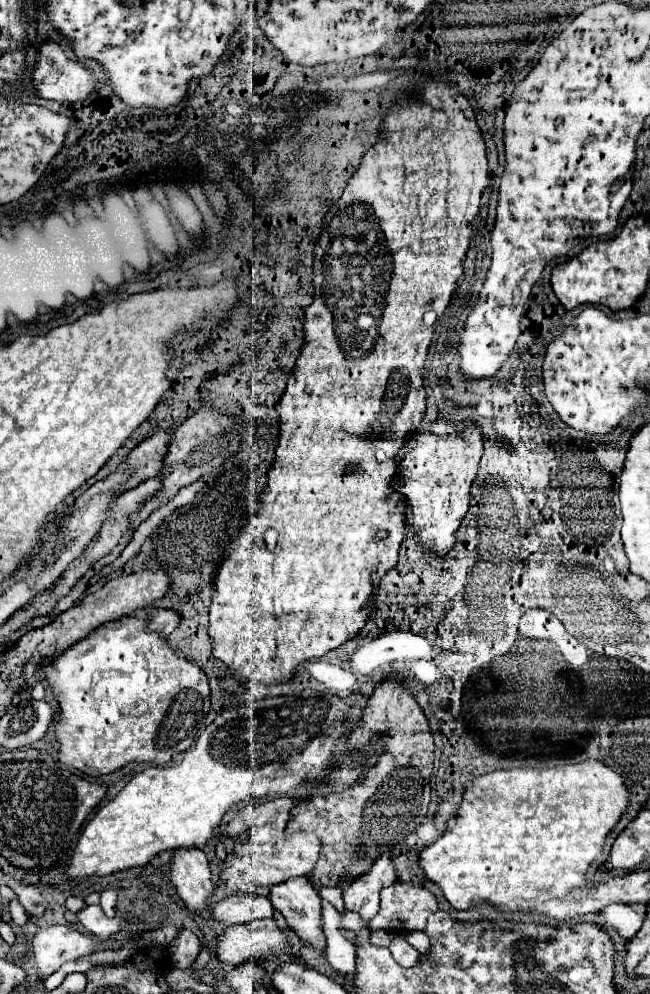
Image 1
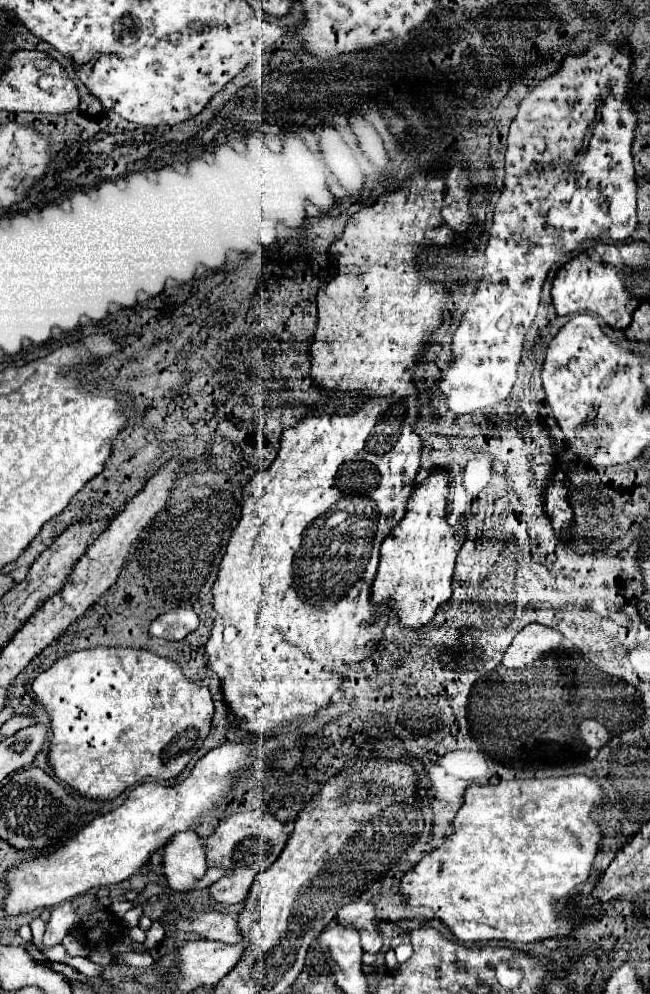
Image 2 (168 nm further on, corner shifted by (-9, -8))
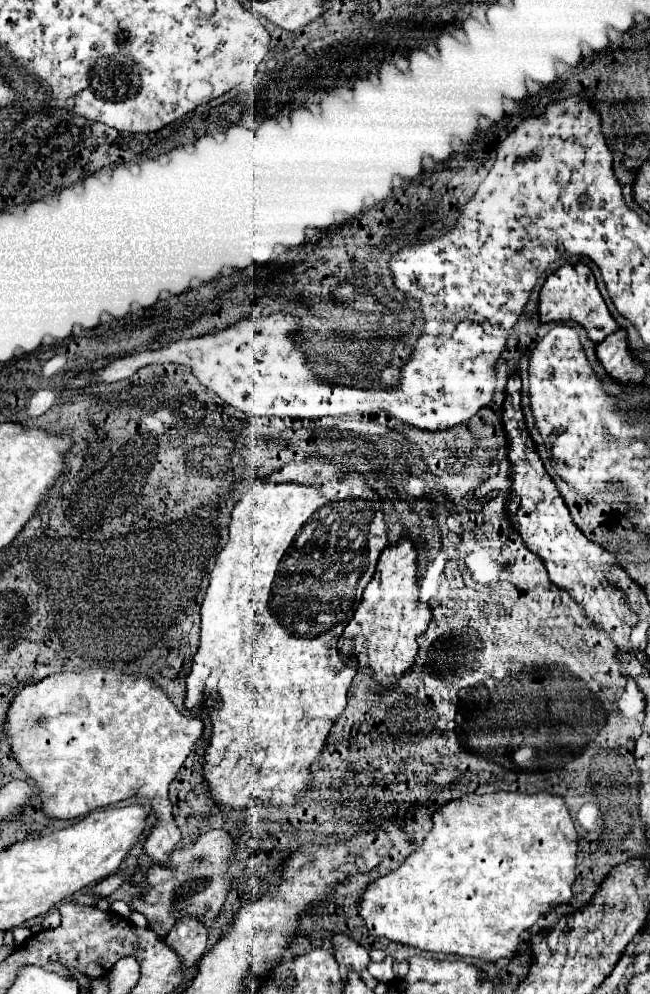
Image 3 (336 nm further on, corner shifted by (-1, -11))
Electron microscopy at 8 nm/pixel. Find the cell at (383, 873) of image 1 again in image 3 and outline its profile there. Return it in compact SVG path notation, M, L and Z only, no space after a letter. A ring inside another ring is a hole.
M336 936L332 940L332 944L334 944L334 956L340 964L342 974L348 974L348 972L360 974L368 966L368 962L370 962L368 950L364 946L360 946L358 942L344 938L344 936Z

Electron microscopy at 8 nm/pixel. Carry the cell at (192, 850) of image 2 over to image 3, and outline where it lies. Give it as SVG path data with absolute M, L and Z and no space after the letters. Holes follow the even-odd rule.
M92 668L92 670L84 670L84 672L66 672L66 674L56 674L56 676L50 676L50 678L44 678L44 680L42 680L42 682L38 682L38 684L32 684L32 686L26 686L26 688L24 688L24 690L22 690L22 692L18 692L18 696L16 696L16 698L14 698L14 700L12 700L12 706L10 706L10 710L8 710L8 714L6 714L6 722L4 722L4 736L6 736L6 740L8 740L8 746L10 746L10 750L12 750L12 756L14 756L14 758L16 758L16 762L18 762L18 764L20 764L20 768L22 768L22 772L24 772L24 774L26 774L26 776L28 776L28 778L32 778L32 780L34 780L34 782L36 782L36 786L38 786L38 794L40 794L40 806L42 806L42 812L44 812L44 814L46 814L46 816L48 816L48 818L58 818L58 820L72 820L72 818L78 818L78 816L86 816L86 814L90 814L90 812L94 812L94 810L96 810L96 808L104 808L104 806L108 806L108 804L116 804L116 802L120 802L120 800L126 800L126 798L146 798L146 800L148 800L148 802L150 802L150 806L152 806L152 810L154 810L154 814L156 814L156 822L154 822L154 828L152 828L152 830L150 830L150 834L148 834L148 838L146 838L146 842L144 842L144 852L146 852L146 854L148 854L148 856L150 856L150 858L152 858L152 860L154 860L154 862L158 862L158 864L166 864L166 860L168 860L168 856L170 856L170 852L172 852L172 850L174 850L174 846L176 846L176 844L178 844L178 842L180 842L180 830L178 830L178 828L176 828L176 824L174 824L174 818L172 818L172 804L170 804L170 800L168 800L168 788L170 788L170 782L172 782L172 780L174 780L174 778L176 778L176 774L178 774L178 770L180 770L180 768L182 768L182 764L184 764L184 760L186 760L186 758L188 758L188 754L190 754L190 750L192 750L192 746L194 746L194 744L196 744L196 742L198 742L198 740L200 740L200 736L202 736L202 720L200 720L200 718L194 718L194 716L184 716L184 714L180 714L180 712L178 712L178 710L176 710L176 706L174 706L174 704L172 704L172 702L170 702L170 700L168 700L168 696L166 696L166 694L164 694L164 692L162 692L162 690L160 690L160 688L156 688L156 686L154 686L154 684L152 684L152 680L148 680L148 678L136 678L136 676L128 676L128 674L122 674L122 672L118 672L118 670L104 670L104 668ZM64 714L70 714L70 716L72 716L72 718L74 718L74 722L72 722L72 726L58 726L58 724L60 724L60 716L64 716Z

